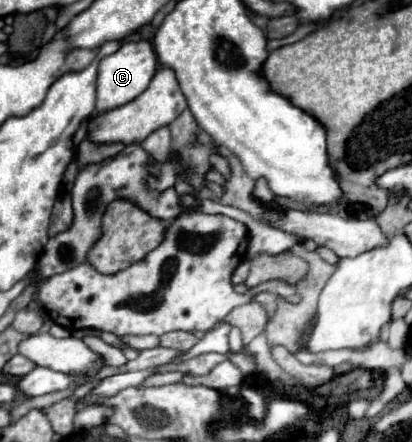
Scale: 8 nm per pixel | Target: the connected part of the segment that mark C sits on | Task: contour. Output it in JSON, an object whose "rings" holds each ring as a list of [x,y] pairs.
{"rings":[[[146,39],[136,41],[136,43],[124,43],[116,53],[112,53],[112,55],[108,55],[108,57],[104,57],[100,61],[100,67],[98,67],[98,101],[96,101],[96,109],[94,109],[94,113],[86,121],[82,122],[82,125],[80,125],[74,135],[74,157],[77,154],[80,142],[86,136],[88,123],[96,115],[100,115],[100,113],[104,113],[108,109],[126,105],[132,99],[136,99],[148,87],[148,83],[154,77],[156,69],[158,69],[158,59],[156,59],[154,47]]]}

